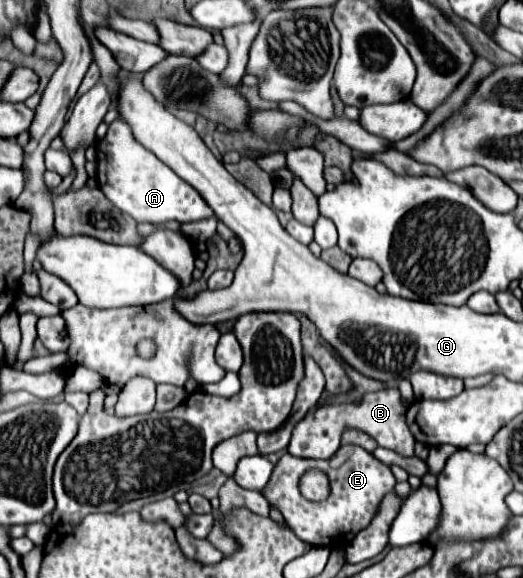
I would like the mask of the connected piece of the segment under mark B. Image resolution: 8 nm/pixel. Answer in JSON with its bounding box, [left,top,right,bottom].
[287,388,415,460]

